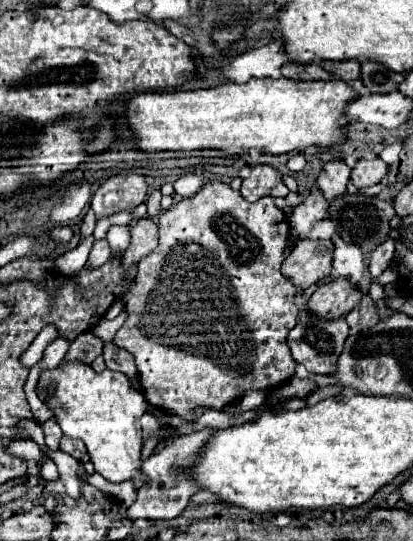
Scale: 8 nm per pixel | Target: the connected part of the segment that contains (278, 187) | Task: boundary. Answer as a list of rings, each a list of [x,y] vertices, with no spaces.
[[[257,165],[251,169],[251,175],[243,179],[241,195],[247,201],[257,201],[265,195],[269,197],[287,197],[289,189],[281,181],[281,175],[269,165]]]

